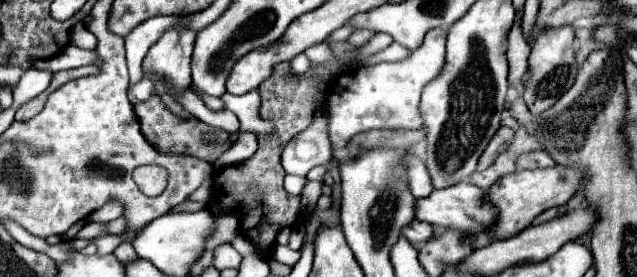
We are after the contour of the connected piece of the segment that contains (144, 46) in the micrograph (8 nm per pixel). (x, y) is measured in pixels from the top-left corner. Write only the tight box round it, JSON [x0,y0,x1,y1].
[125,16,185,84]

